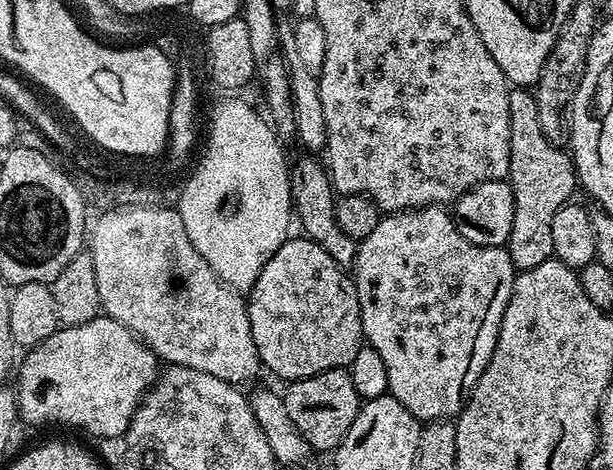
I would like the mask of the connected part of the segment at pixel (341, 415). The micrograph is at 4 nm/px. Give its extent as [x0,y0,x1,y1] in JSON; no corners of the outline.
[284,369,363,451]

